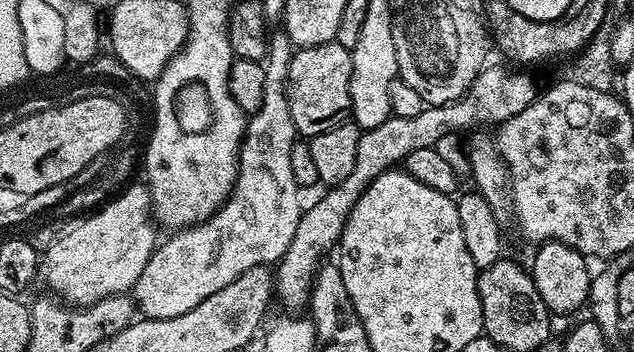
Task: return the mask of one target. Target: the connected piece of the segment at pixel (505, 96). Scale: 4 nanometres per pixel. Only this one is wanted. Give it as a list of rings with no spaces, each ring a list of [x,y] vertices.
[[[487,65],[482,68],[482,71],[479,75],[474,79],[474,84],[469,87],[466,91],[465,95],[462,95],[458,98],[455,103],[441,103],[440,105],[436,105],[435,107],[426,106],[424,109],[424,113],[420,113],[417,117],[396,117],[395,115],[391,115],[389,119],[384,121],[384,125],[378,125],[376,129],[368,129],[367,131],[363,131],[362,136],[360,137],[360,145],[356,145],[356,165],[352,168],[352,173],[349,175],[347,180],[342,181],[340,185],[336,185],[335,187],[331,187],[329,189],[323,190],[323,195],[319,197],[318,200],[315,201],[314,204],[307,206],[305,210],[303,210],[302,216],[300,217],[300,225],[296,225],[296,237],[292,237],[292,245],[288,245],[288,249],[284,253],[284,257],[278,260],[276,264],[276,299],[283,303],[286,307],[302,307],[305,308],[310,301],[310,289],[314,286],[314,275],[318,272],[318,268],[320,264],[323,262],[324,257],[322,255],[326,255],[335,250],[338,245],[338,240],[342,238],[342,230],[344,229],[344,225],[348,221],[348,217],[352,213],[352,209],[356,205],[356,201],[360,201],[360,197],[366,192],[368,189],[368,185],[372,185],[372,181],[376,177],[380,177],[384,172],[397,168],[399,165],[405,164],[406,158],[413,152],[417,152],[420,149],[428,149],[429,147],[434,148],[436,145],[436,141],[440,141],[440,137],[448,137],[449,135],[457,135],[459,133],[469,132],[471,129],[481,128],[483,125],[490,125],[486,123],[494,123],[493,125],[501,125],[506,123],[512,117],[516,117],[520,113],[524,113],[524,109],[528,109],[528,105],[532,105],[535,99],[538,98],[540,94],[540,87],[538,88],[536,84],[534,84],[534,79],[530,75],[525,75],[527,73],[522,69],[512,69],[516,71],[509,71],[506,67],[493,67],[493,65]]]

